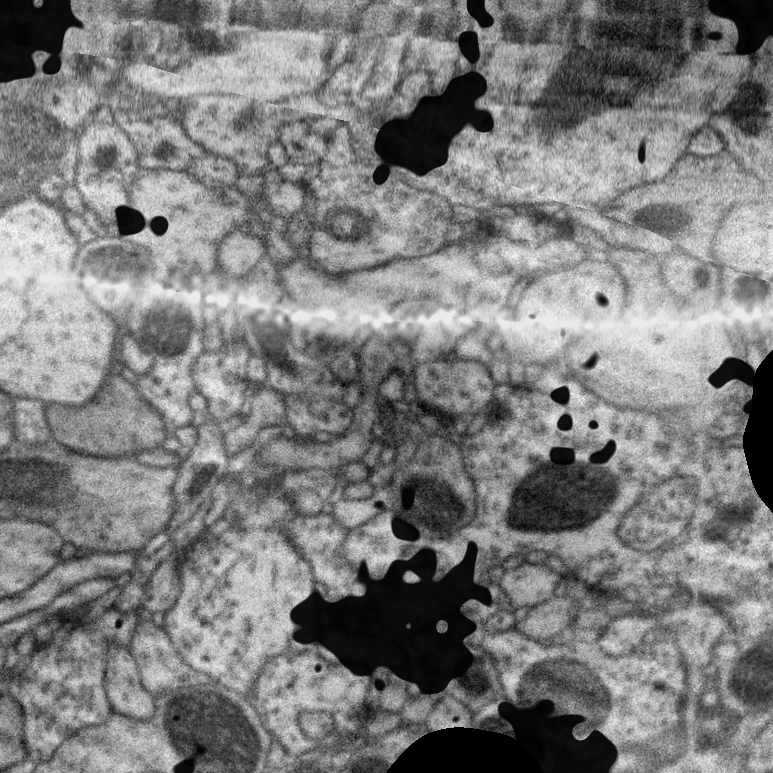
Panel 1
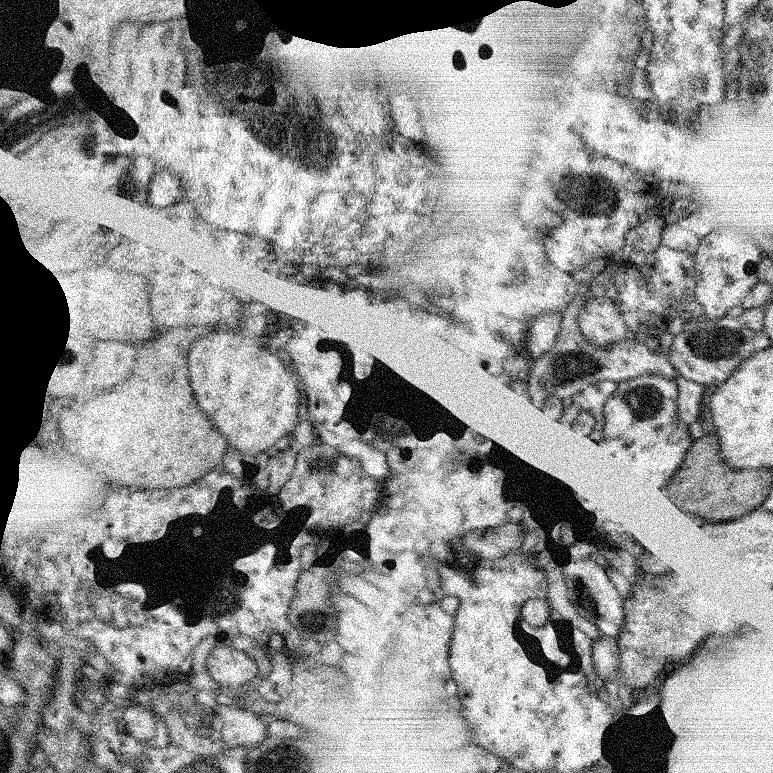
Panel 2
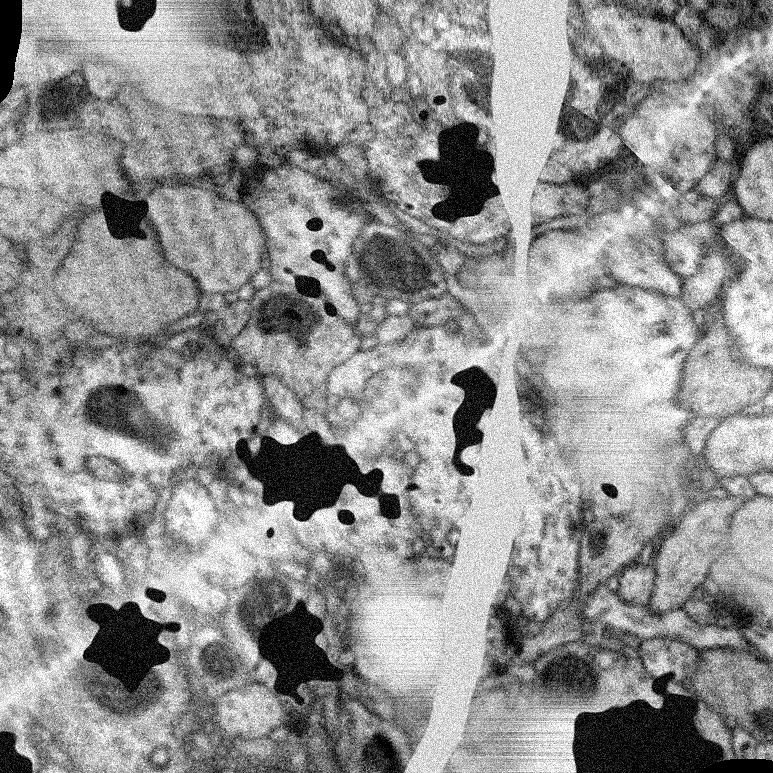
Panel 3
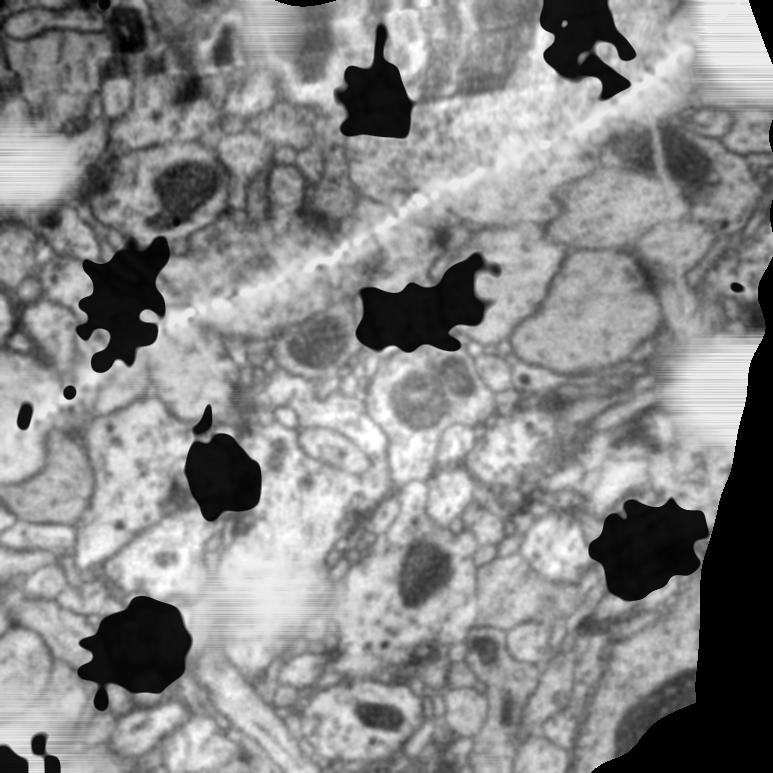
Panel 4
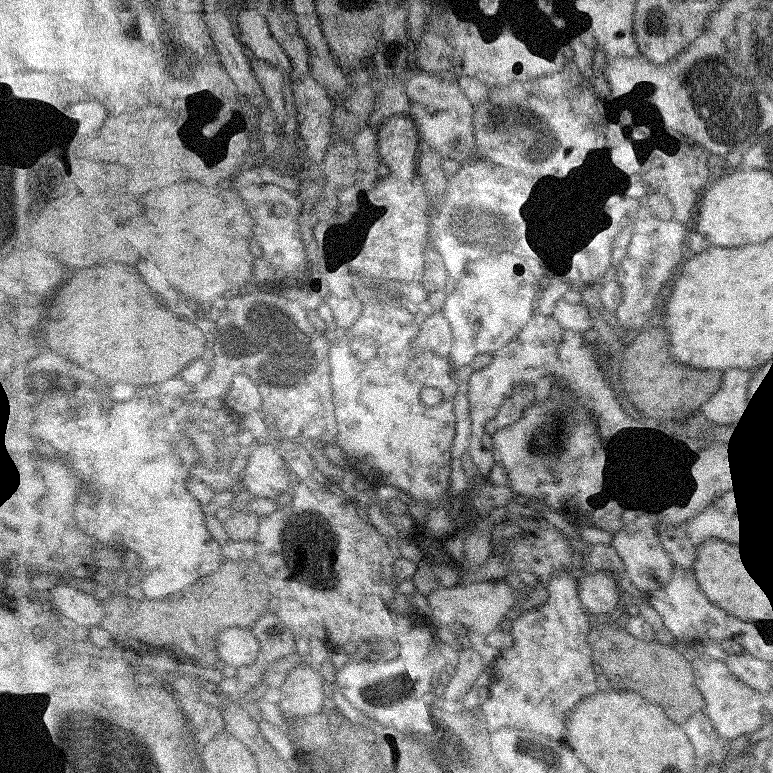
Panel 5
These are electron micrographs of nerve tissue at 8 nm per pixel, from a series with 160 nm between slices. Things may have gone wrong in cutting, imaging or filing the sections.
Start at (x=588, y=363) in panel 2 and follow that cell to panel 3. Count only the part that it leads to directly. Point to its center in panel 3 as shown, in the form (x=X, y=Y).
(x=635, y=265)

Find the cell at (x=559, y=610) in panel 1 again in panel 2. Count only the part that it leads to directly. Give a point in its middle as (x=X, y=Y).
(x=239, y=728)

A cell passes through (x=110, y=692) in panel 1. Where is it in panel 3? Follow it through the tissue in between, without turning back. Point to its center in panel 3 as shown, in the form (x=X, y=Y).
(x=686, y=559)

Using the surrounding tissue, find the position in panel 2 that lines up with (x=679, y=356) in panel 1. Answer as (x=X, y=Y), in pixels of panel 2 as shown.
(x=103, y=437)

